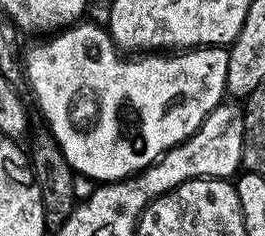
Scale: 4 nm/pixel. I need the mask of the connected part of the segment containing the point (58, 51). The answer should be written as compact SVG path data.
M79 22L72 24L68 28L63 28L61 32L53 33L49 38L42 38L39 44L34 44L24 52L24 80L30 83L30 92L34 95L34 100L38 103L38 108L42 111L42 116L46 119L45 127L50 133L50 137L60 146L64 158L70 163L75 173L86 175L88 178L97 181L98 184L111 184L117 180L126 180L130 176L142 172L150 164L155 164L168 150L172 150L180 142L184 142L194 133L208 118L208 114L213 108L217 108L223 103L227 95L226 79L228 78L228 58L229 51L222 46L199 46L193 50L182 50L177 54L123 54L114 44L109 31L105 27L91 22Z

